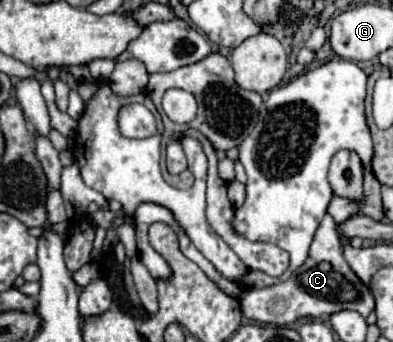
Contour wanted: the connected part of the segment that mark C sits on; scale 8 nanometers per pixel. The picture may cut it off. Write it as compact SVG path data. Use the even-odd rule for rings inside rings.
M326 214L316 230L308 260L298 270L294 270L286 282L262 290L244 290L244 294L240 296L244 316L254 322L276 326L292 324L304 316L326 318L338 310L356 310L362 316L368 316L374 310L374 298L370 294L370 288L366 288L346 264L340 246L342 244L336 230L336 222L330 214Z

